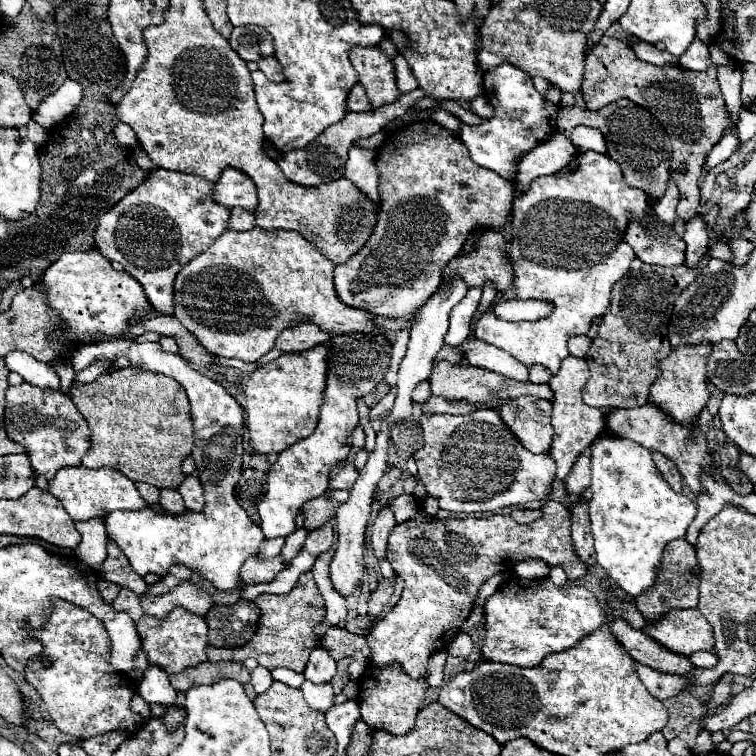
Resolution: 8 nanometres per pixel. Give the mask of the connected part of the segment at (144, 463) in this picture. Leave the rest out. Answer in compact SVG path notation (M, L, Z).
M123 368L115 372L101 374L91 384L81 384L71 388L71 400L83 414L91 428L91 446L83 458L87 468L113 468L125 474L133 482L147 482L157 488L177 488L185 474L181 472L181 462L191 454L193 448L193 422L189 416L187 394L169 376L141 372L135 368Z

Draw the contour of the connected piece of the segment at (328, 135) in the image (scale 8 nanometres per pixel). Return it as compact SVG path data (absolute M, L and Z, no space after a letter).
M417 88L409 94L403 94L399 100L391 102L391 104L385 104L381 108L375 108L375 110L369 110L369 112L349 112L341 122L325 128L313 142L309 142L305 148L299 148L299 150L291 150L287 154L283 154L277 164L279 168L283 170L283 174L291 180L291 182L297 182L301 186L319 186L323 182L333 182L337 178L343 176L343 168L345 168L345 160L347 160L347 152L351 148L351 142L355 138L361 138L361 136L373 136L377 134L379 130L383 130L383 126L393 120L393 118L399 118L399 116L405 116L407 110L413 106L413 102L417 98L423 98L423 92Z

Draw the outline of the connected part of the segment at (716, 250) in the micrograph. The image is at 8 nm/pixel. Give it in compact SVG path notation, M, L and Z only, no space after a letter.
M725 242L713 244L713 248L709 250L709 254L711 254L713 258L721 258L721 260L725 260L725 262L733 262L733 252L731 252L729 244L725 244Z

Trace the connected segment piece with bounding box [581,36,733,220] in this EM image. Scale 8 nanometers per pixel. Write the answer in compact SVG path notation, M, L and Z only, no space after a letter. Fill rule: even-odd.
M603 36L601 42L589 50L585 56L585 72L581 84L583 98L589 110L599 110L609 102L619 98L629 98L635 104L647 108L665 128L671 138L671 176L681 192L677 204L677 216L687 220L689 216L699 212L701 194L699 194L699 176L705 156L711 148L729 132L731 116L727 112L723 94L717 84L717 76L709 76L707 72L687 70L683 66L653 66L639 60L633 48L627 42L617 38Z

